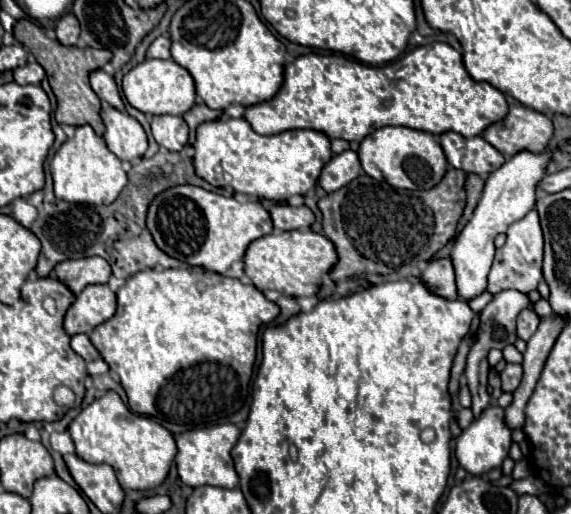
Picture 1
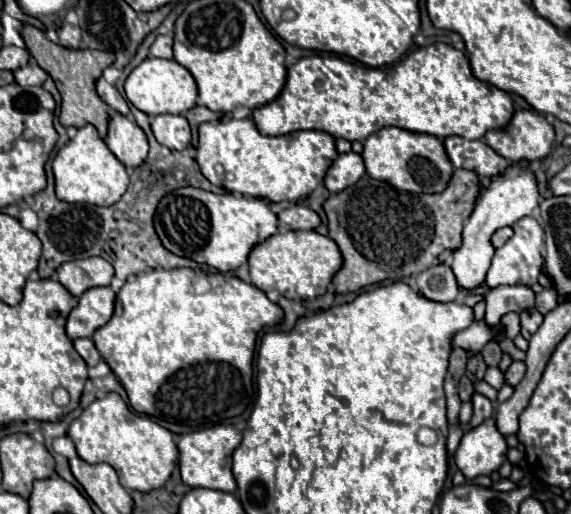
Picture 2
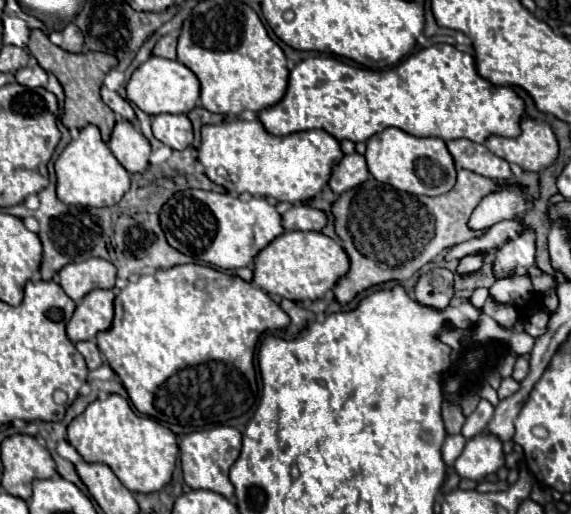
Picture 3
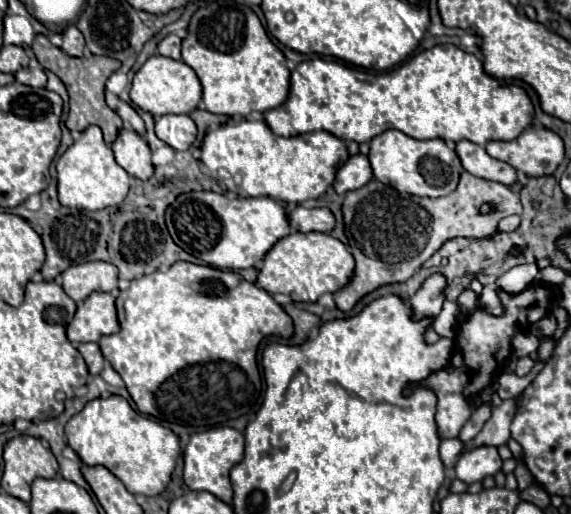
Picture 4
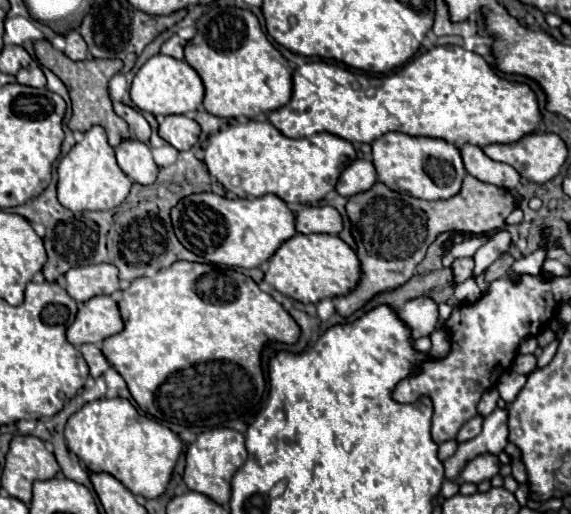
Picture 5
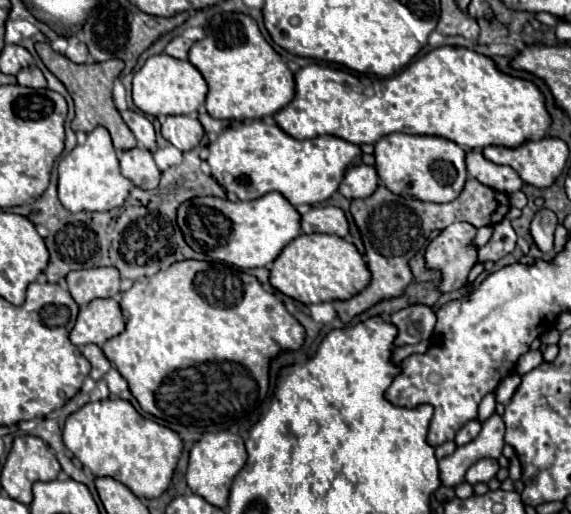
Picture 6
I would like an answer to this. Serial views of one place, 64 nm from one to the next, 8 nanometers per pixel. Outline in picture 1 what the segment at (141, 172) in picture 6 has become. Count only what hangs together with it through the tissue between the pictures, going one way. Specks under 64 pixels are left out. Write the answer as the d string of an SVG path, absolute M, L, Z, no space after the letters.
M102 104L102 120L106 124L104 140L120 160L130 162L144 156L144 152L148 150L148 140L144 128L136 118L108 104Z

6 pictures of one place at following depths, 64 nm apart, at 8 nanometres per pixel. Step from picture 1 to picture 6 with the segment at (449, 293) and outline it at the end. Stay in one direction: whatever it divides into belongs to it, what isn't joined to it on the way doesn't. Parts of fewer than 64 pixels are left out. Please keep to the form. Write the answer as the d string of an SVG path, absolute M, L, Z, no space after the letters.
M408 306L404 310L398 310L390 316L390 322L396 326L398 334L394 340L394 346L406 346L406 344L418 344L422 340L430 340L436 314L428 306Z

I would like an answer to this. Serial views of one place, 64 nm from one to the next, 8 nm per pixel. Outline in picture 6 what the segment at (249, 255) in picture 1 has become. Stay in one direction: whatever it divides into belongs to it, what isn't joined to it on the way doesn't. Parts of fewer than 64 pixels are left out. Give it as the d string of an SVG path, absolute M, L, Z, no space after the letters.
M300 234L280 252L270 270L270 284L302 304L348 300L362 292L370 278L368 264L358 248L332 234Z

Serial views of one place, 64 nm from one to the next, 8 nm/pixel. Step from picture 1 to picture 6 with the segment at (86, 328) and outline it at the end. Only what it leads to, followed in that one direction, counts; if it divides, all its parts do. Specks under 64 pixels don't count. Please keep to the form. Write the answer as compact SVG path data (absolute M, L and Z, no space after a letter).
M98 298L80 308L76 326L70 332L70 342L78 348L86 344L104 346L106 340L124 332L120 304L114 298Z

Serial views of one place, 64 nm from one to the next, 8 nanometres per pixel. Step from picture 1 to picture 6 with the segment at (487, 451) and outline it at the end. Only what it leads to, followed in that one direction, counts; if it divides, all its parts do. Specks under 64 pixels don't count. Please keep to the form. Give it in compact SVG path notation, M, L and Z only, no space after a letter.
M482 458L476 464L470 466L470 470L466 472L466 482L468 484L478 484L478 482L488 482L490 478L496 476L498 472L498 462L492 458Z

